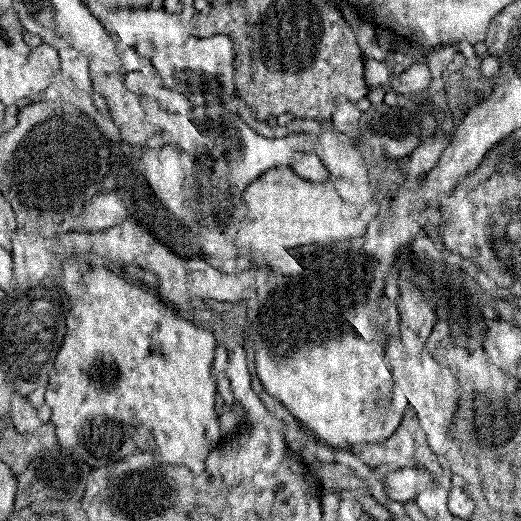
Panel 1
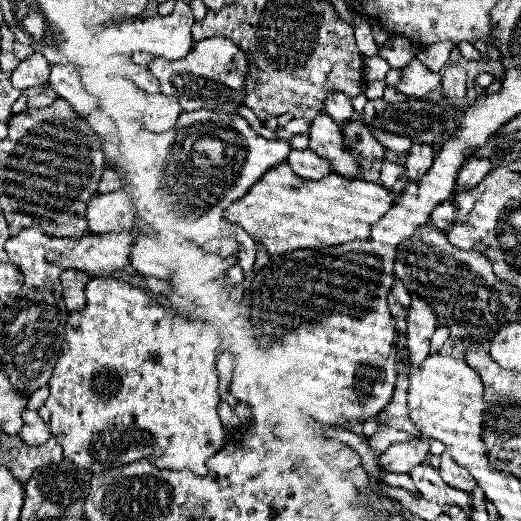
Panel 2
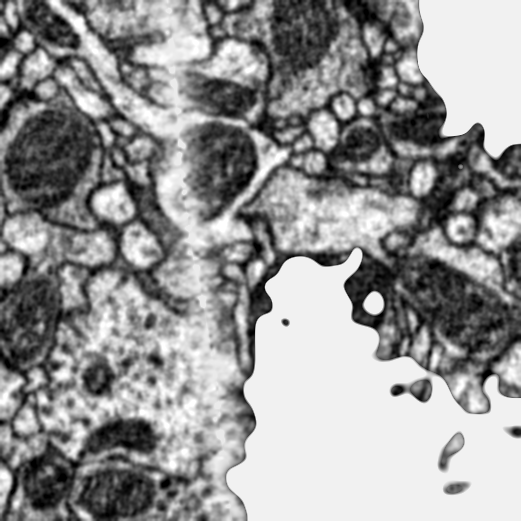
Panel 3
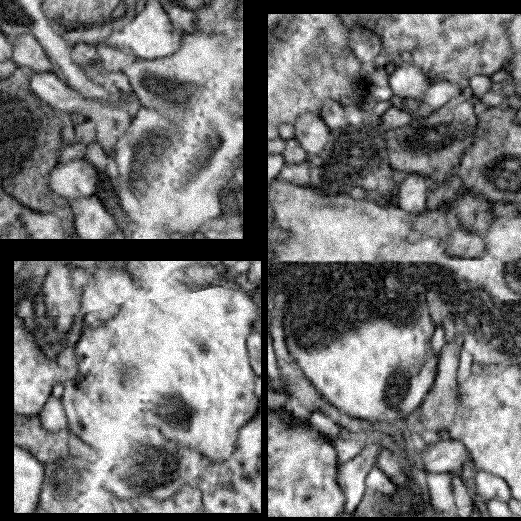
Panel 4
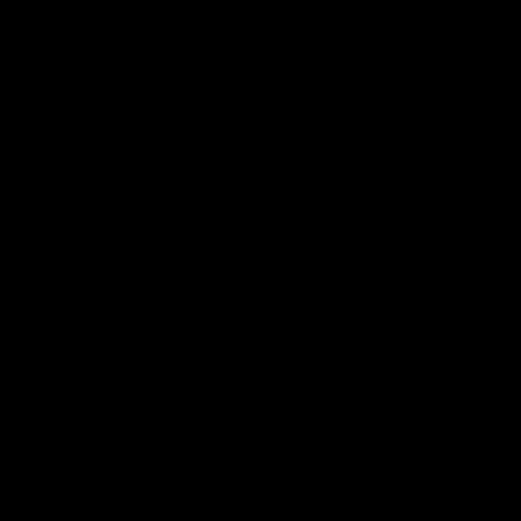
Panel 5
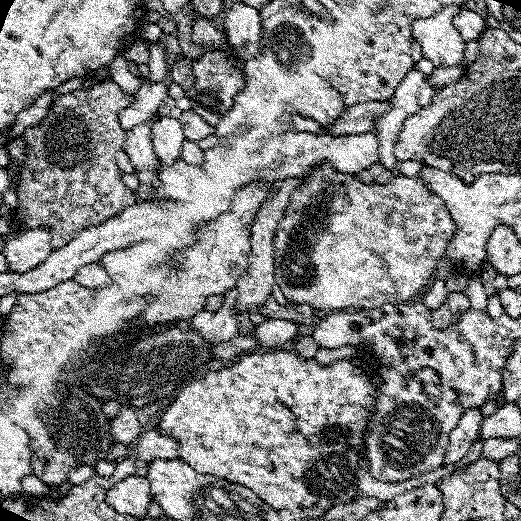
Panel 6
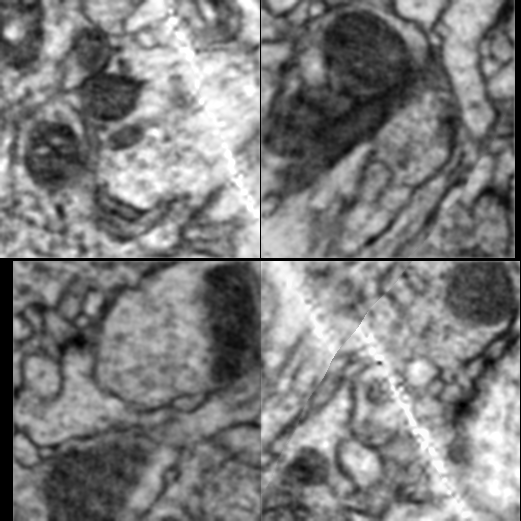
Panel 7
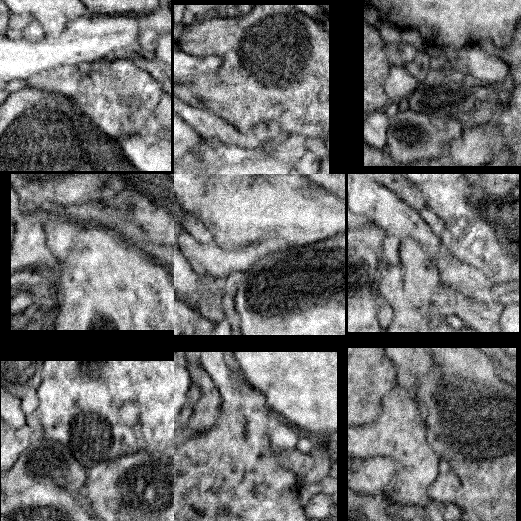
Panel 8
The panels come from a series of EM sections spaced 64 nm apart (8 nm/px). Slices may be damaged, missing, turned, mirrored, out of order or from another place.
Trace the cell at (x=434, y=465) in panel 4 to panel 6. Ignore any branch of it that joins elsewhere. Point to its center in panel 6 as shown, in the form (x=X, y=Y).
(x=506, y=253)

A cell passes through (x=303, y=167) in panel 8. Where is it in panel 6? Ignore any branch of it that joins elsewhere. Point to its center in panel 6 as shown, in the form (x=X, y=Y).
(x=191, y=152)

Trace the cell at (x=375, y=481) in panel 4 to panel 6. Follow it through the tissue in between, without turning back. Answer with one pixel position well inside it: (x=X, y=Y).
(x=513, y=302)

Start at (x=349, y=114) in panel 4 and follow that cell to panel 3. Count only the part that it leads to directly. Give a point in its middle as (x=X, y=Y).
(x=367, y=107)

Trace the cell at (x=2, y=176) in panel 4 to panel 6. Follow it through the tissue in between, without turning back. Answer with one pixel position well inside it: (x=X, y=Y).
(x=67, y=427)

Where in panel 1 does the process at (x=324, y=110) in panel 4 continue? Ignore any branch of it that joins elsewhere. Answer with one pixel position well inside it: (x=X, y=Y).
(x=346, y=115)

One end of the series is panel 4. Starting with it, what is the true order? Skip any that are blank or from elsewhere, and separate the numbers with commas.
4, 3, 2, 1, 8, 7, 6

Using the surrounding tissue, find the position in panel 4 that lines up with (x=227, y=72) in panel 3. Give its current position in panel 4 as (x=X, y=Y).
(x=186, y=69)

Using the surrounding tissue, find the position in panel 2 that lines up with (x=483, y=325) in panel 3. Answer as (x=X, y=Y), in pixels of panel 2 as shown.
(x=481, y=314)

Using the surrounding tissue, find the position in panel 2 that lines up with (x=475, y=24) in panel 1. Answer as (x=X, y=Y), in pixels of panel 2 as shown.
(x=471, y=17)

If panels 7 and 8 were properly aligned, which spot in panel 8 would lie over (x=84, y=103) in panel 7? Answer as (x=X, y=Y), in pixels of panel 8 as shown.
(x=100, y=458)

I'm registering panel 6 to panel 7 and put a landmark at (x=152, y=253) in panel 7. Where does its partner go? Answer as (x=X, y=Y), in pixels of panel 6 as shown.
(x=350, y=315)

